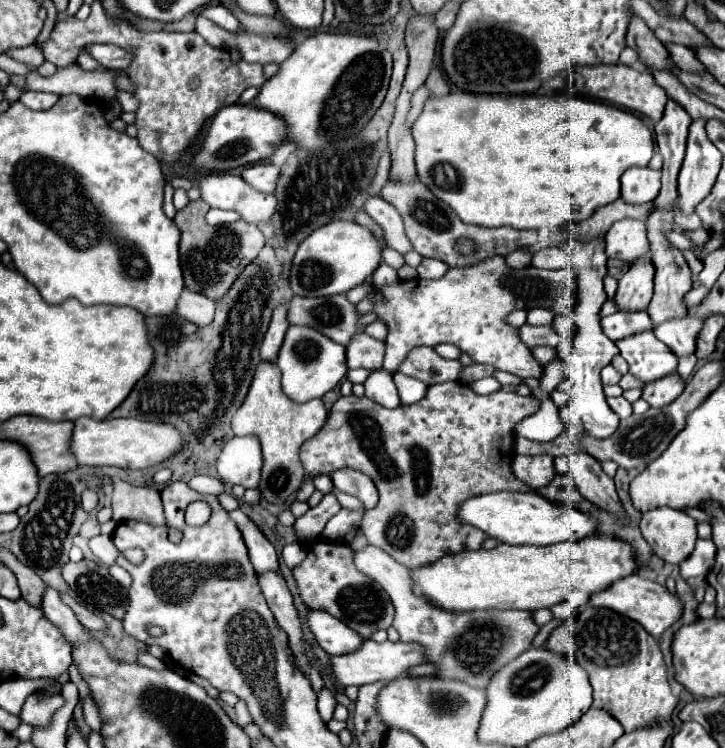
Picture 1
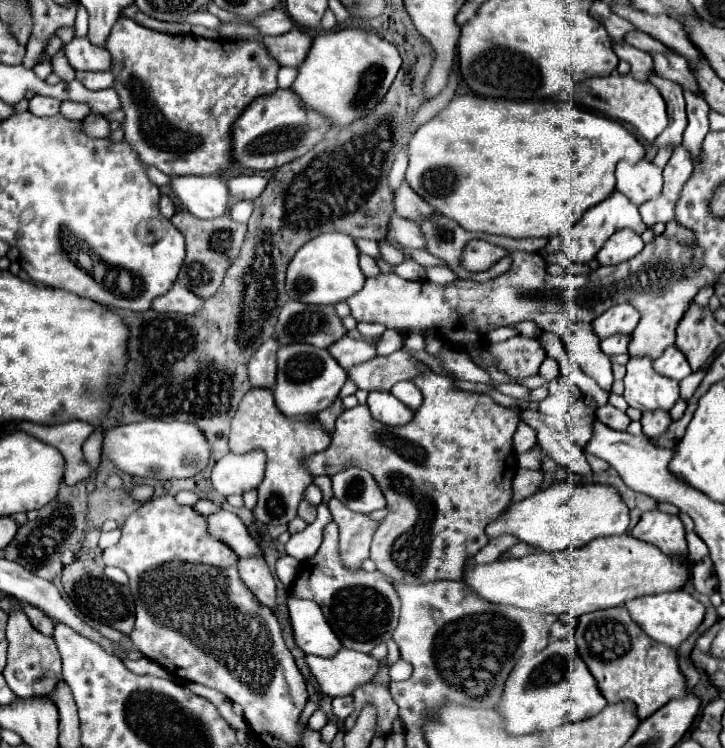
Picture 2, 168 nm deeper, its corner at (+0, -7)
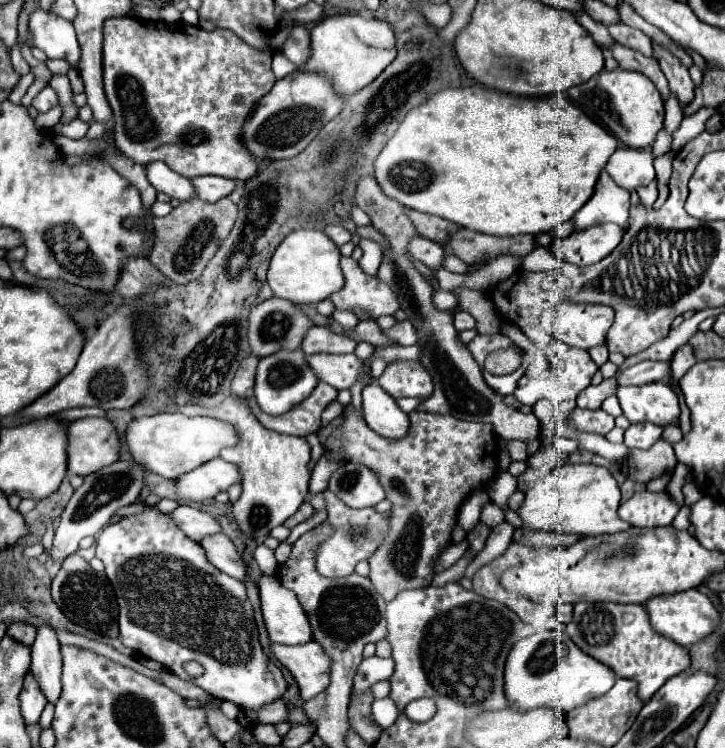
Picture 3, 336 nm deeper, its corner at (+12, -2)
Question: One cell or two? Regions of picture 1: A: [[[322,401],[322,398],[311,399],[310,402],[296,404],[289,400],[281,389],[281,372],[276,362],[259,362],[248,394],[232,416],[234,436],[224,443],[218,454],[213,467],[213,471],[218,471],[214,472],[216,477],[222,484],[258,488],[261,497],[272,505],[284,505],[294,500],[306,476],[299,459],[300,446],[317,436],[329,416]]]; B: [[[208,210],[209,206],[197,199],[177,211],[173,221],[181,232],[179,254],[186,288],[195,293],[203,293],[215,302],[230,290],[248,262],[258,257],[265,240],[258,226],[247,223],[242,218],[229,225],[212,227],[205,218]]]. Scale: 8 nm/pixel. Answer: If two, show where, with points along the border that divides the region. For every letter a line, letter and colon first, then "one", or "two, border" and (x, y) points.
A: two, border (234, 436), (254, 434), (258, 438), (262, 463), (257, 487)
B: one

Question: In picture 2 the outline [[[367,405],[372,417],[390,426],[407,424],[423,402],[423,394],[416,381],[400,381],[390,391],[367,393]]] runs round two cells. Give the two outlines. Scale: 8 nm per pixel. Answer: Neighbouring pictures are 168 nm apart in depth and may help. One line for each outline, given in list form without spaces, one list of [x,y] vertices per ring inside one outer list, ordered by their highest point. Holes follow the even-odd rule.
[[[400,381],[390,389],[390,392],[408,406],[410,410],[416,411],[423,402],[423,394],[420,391],[418,382],[416,381]]]
[[[376,390],[367,394],[367,405],[372,417],[380,423],[400,426],[412,419],[414,411],[400,402],[392,392]]]

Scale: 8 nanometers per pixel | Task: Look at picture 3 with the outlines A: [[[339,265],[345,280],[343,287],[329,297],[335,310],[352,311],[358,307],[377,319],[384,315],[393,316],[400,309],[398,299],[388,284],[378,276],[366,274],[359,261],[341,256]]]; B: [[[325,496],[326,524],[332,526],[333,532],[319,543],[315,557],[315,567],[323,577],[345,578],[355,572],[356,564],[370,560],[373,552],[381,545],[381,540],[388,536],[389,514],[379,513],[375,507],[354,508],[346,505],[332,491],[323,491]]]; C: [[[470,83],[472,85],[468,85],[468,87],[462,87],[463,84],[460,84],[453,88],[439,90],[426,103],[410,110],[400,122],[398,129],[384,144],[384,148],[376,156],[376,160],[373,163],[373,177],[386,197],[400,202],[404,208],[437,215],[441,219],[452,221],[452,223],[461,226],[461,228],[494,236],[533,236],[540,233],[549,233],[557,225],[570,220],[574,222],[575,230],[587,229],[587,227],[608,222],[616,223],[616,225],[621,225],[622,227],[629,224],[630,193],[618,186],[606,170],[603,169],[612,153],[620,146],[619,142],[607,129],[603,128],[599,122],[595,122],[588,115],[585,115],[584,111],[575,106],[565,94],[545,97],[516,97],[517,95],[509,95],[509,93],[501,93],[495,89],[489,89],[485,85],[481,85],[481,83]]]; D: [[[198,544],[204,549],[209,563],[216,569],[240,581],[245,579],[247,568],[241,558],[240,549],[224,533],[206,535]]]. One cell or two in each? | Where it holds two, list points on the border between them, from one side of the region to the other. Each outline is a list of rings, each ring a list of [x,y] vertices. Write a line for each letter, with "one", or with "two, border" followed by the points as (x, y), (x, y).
A: one
B: one
C: two, border (602, 168), (599, 171), (593, 193), (570, 219)
D: one

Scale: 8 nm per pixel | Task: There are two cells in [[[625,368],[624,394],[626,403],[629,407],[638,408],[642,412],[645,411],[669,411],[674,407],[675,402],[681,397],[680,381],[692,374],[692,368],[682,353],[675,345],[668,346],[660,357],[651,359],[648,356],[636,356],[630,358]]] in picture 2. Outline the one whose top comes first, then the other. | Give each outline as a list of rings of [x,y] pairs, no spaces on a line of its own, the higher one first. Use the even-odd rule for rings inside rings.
[[[675,345],[668,346],[660,357],[653,359],[653,368],[662,376],[676,381],[684,380],[693,371],[684,353]]]
[[[648,356],[630,358],[625,368],[624,394],[629,407],[645,411],[669,411],[681,397],[680,381],[668,379],[653,368]]]

